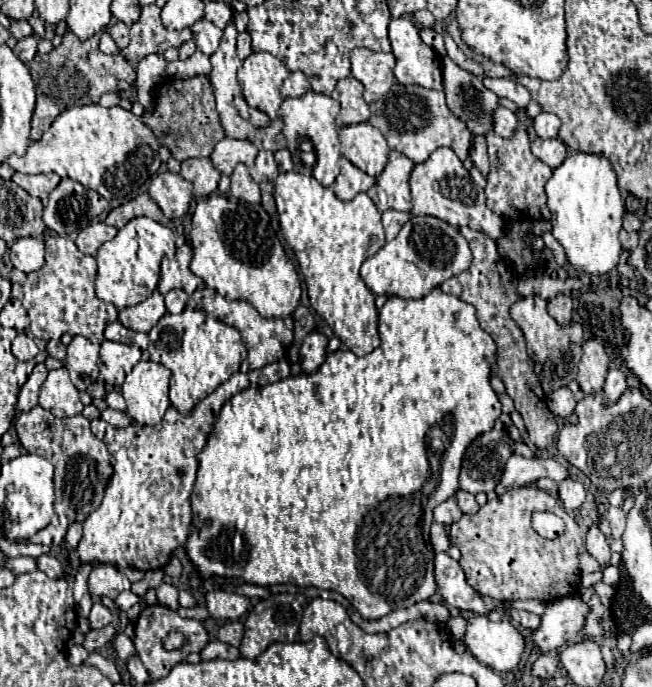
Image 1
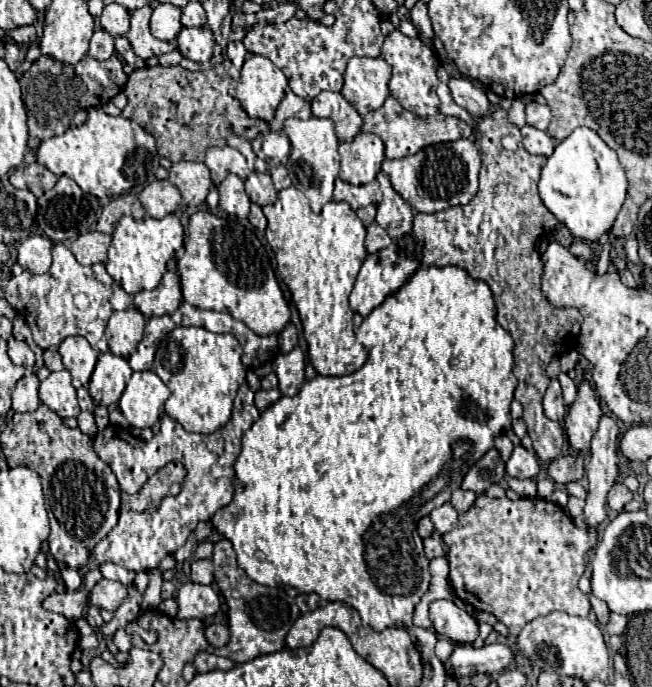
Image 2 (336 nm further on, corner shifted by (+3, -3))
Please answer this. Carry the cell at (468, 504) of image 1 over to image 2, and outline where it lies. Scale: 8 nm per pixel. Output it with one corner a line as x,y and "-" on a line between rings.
456,488
456,490
452,492
450,504
454,506
454,510
456,510
458,514
462,514
462,512
466,512
466,510
474,504
474,500
476,500
476,494
474,494
474,492
466,492
466,490
462,490
462,488

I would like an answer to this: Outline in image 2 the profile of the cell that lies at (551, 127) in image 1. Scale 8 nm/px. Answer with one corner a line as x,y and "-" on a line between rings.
528,102
526,104
526,124
538,128
538,130
546,130
550,124
552,112
548,106
538,104
538,102

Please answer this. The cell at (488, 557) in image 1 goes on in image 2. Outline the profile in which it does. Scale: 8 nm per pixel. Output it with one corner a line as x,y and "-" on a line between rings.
480,494
476,498
476,502
464,512
458,516
458,526
444,534
444,542
448,546
448,552
446,552
446,558
448,558
448,566
450,566
450,586
454,590
454,594
464,602
464,604
470,604
474,610
484,610
484,612
490,612
494,614
502,624
506,624
510,636
518,636
520,630
524,628
526,622
538,618
538,616
546,616
554,610
562,610
562,612
568,612
568,614
576,614
576,616
588,616
590,614
590,600
586,594
582,594
578,590
578,580
580,576
584,574
584,568
586,568
586,554
588,550
592,550
598,542
598,534
596,534
596,528
590,528
590,530
584,530
584,528
578,528
572,518
554,502
550,500
544,500
544,498
520,498
520,500
510,500
510,498
490,498
486,494

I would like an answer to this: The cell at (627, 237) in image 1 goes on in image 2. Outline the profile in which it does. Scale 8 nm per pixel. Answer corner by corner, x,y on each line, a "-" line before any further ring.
466,138
454,142
440,142
400,160
384,160
382,172
388,174
392,188
416,212
440,212
456,204
468,204
474,198
478,190
480,152
474,142

